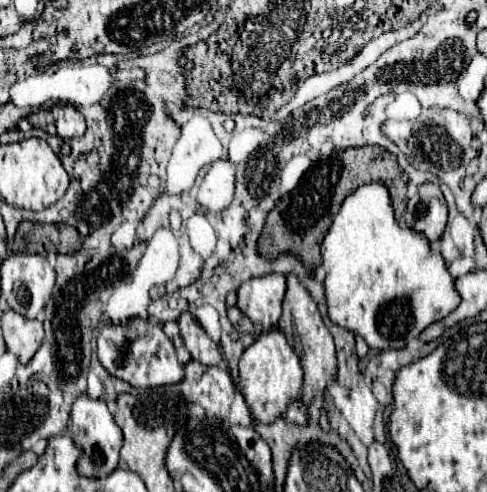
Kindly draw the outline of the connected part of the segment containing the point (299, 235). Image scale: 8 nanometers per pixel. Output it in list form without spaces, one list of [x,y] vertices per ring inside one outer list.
[[[379,146],[335,150],[325,162],[319,162],[317,166],[313,166],[301,178],[301,182],[297,184],[295,190],[291,190],[283,200],[279,200],[275,204],[275,208],[269,212],[269,216],[265,220],[265,228],[257,242],[257,252],[265,260],[273,260],[281,252],[291,252],[309,270],[315,270],[321,264],[319,246],[325,238],[325,232],[329,230],[329,226],[333,222],[333,216],[339,210],[339,206],[361,184],[369,184],[369,182],[381,182],[387,186],[389,196],[393,200],[395,216],[399,220],[397,224],[401,224],[401,228],[403,228],[405,226],[403,212],[407,206],[407,198],[405,198],[407,184],[401,180],[401,170],[397,166],[397,158]]]

